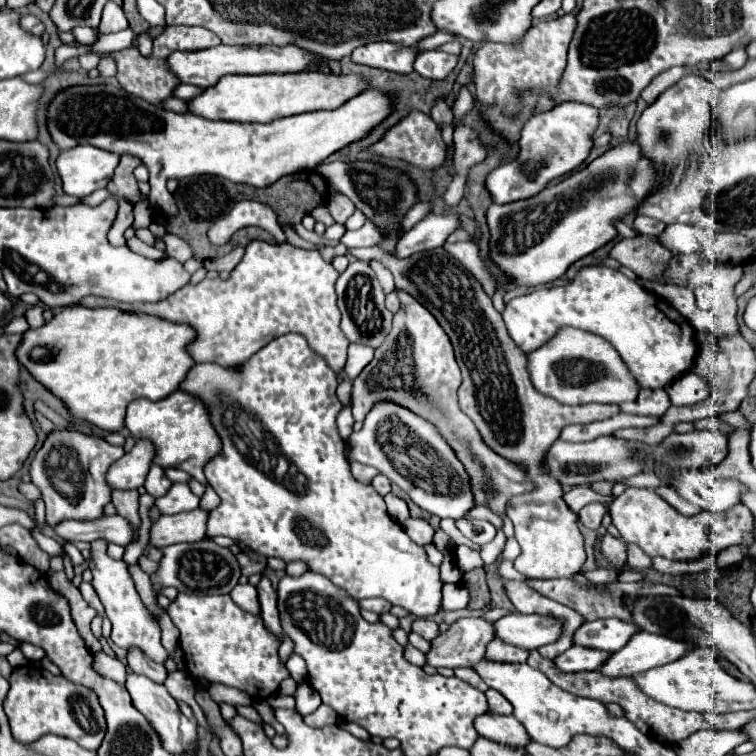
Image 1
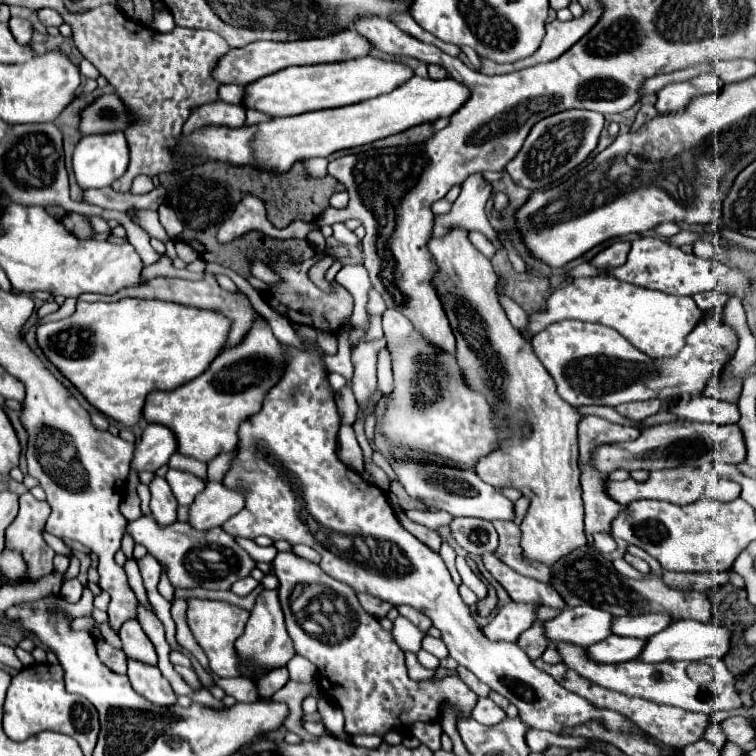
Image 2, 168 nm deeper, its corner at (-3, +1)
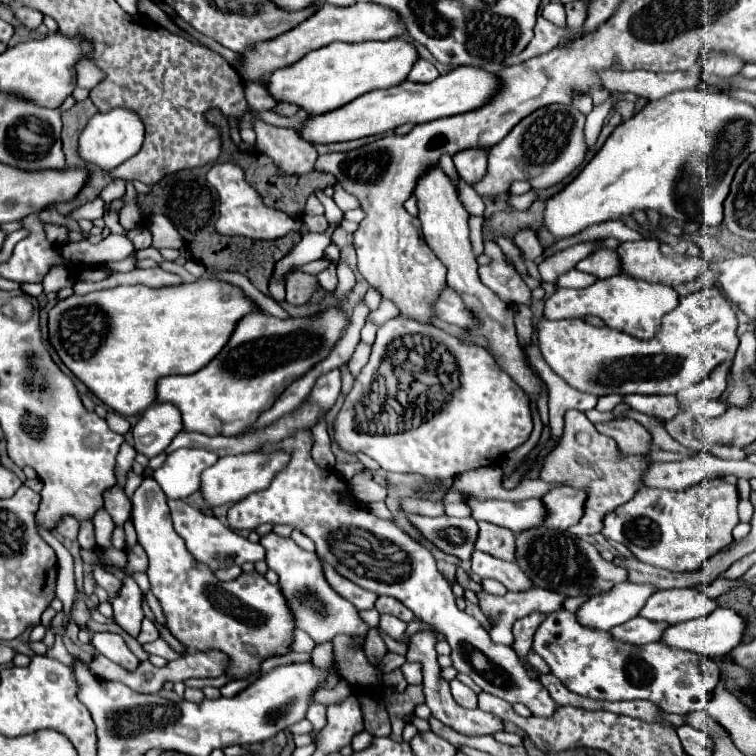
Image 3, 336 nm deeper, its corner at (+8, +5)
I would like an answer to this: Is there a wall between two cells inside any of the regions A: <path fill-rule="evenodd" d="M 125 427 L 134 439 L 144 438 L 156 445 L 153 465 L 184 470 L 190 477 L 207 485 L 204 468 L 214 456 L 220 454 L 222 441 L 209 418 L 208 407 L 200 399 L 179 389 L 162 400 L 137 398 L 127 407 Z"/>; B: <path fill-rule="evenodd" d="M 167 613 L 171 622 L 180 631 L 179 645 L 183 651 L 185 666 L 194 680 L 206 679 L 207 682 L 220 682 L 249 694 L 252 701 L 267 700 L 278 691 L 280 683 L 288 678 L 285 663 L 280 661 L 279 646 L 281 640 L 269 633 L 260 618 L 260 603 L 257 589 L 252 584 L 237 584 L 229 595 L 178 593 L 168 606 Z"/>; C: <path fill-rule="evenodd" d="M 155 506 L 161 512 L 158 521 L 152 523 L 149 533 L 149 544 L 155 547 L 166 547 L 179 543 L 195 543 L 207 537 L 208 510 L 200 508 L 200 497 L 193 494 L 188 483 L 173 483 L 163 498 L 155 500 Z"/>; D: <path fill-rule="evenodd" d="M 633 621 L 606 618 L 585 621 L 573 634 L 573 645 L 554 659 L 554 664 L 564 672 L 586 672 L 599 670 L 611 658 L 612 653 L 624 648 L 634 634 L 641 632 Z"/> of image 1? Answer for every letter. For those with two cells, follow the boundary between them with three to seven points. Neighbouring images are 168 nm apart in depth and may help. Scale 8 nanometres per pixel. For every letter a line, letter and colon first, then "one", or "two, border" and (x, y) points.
A: one
B: two, border (229, 595), (242, 609), (258, 616)
C: two, border (199, 507), (180, 511), (161, 515)
D: two, border (573, 644), (586, 645), (612, 652)

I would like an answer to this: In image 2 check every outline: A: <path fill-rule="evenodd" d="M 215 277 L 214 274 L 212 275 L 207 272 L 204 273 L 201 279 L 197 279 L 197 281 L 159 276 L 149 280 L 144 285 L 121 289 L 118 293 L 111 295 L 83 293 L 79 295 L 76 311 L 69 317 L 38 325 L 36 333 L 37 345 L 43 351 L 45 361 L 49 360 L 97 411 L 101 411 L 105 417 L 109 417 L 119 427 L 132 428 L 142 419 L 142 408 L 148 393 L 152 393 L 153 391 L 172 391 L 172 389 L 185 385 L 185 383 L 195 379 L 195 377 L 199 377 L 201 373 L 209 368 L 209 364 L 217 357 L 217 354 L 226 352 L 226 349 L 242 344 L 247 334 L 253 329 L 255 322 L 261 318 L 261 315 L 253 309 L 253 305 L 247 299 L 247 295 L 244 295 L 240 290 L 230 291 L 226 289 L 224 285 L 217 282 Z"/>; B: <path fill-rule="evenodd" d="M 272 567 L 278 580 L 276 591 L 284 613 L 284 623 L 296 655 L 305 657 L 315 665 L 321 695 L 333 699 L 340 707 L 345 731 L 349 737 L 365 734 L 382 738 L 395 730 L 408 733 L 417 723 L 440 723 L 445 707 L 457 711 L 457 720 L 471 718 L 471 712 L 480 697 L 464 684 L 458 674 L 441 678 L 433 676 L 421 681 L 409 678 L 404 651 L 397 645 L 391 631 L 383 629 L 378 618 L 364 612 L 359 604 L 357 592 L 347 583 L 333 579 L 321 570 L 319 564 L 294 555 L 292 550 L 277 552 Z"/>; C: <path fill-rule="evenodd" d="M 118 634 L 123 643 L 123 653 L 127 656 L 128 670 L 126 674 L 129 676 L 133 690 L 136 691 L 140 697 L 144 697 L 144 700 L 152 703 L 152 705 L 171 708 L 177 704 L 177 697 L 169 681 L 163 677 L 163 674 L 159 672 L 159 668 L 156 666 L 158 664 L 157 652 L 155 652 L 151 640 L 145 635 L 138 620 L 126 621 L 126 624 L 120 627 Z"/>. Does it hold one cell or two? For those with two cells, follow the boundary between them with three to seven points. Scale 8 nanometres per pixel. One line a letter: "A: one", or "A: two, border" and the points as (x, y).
A: two, border (78, 300), (118, 301), (136, 297), (214, 310), (229, 322), (220, 352)
B: one
C: two, border (128, 660), (138, 660), (144, 664), (155, 666)

